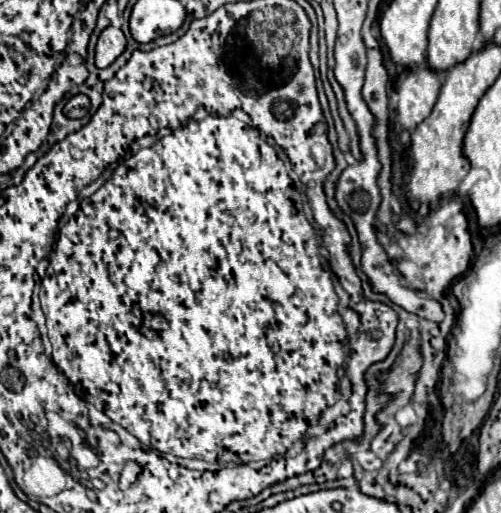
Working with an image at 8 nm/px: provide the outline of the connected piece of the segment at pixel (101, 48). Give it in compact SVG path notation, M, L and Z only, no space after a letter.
M106 27L96 43L96 67L108 67L126 49L126 37L116 27Z

